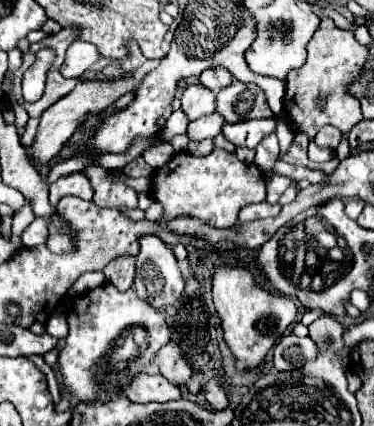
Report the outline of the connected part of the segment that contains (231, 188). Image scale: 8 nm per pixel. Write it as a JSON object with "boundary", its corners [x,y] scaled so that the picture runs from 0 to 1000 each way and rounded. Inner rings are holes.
{"boundary":[[[575,347],[559,366],[527,371],[505,357],[468,362],[409,413],[409,465],[436,479],[436,512],[516,507],[575,535],[618,535],[650,484],[709,469],[709,408],[676,390],[634,376],[628,362]]]}

